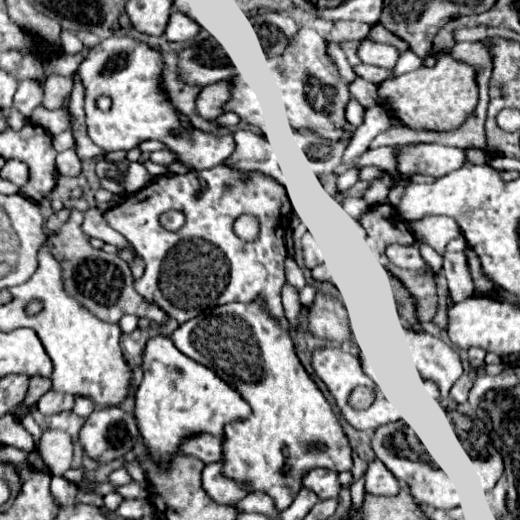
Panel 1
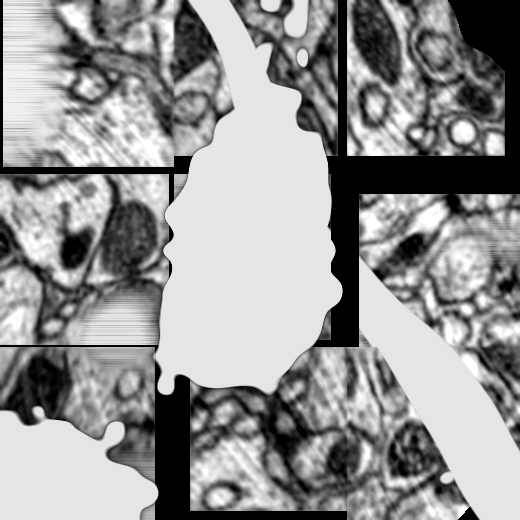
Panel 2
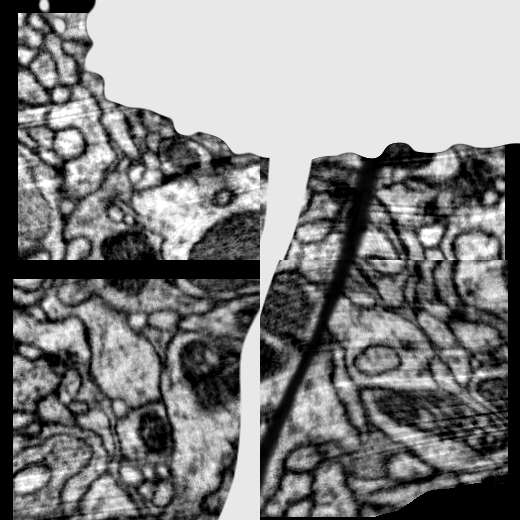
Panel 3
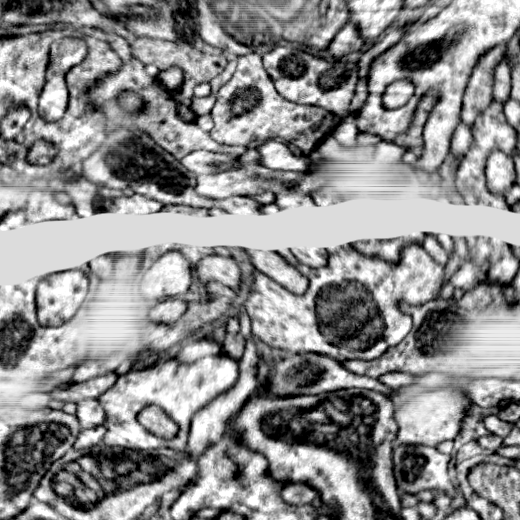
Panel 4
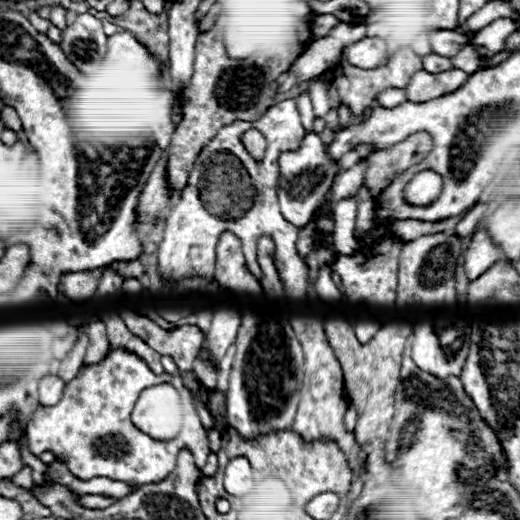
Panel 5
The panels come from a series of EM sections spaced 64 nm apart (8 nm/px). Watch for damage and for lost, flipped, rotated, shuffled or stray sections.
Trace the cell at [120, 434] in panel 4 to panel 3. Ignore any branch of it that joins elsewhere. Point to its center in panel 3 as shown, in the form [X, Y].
[353, 328]

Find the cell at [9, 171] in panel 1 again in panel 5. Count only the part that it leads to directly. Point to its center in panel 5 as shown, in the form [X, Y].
[369, 52]

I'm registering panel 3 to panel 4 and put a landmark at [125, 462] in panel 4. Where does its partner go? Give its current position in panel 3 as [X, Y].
[415, 405]

